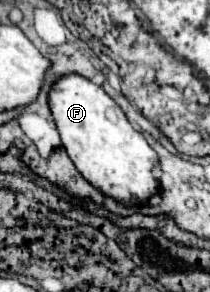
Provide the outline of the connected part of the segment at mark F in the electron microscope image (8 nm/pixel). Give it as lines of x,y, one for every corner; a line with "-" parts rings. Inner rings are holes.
80,74
60,76
48,92
48,106
64,150
90,184
128,206
136,206
158,194
158,180
152,176
152,166
158,164
156,152
148,146
142,132
130,126
120,106
102,86

